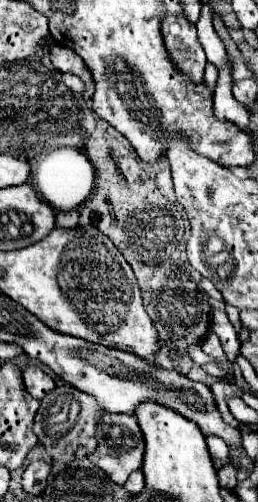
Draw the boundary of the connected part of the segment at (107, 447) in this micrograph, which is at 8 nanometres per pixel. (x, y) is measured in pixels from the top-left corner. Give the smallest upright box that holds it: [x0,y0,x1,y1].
[89,412,145,486]

